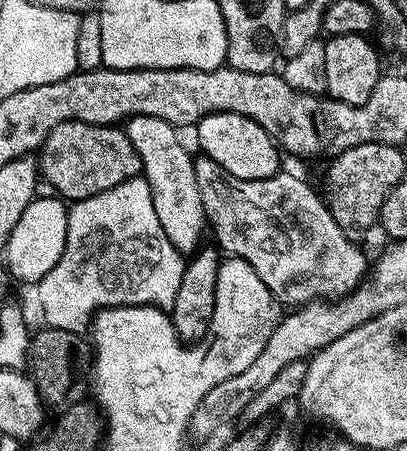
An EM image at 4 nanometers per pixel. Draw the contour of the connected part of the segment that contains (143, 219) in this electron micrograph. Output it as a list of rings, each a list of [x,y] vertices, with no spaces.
[[[143,177],[122,181],[122,185],[114,185],[114,189],[106,189],[94,197],[75,200],[68,209],[68,232],[62,257],[58,261],[58,265],[54,265],[54,269],[50,269],[50,273],[46,273],[46,277],[42,277],[34,287],[37,297],[40,298],[40,311],[44,314],[45,319],[43,322],[54,329],[84,333],[89,330],[97,310],[105,307],[163,307],[171,309],[176,300],[178,285],[182,285],[185,262],[185,256],[181,255],[178,249],[174,249],[174,245],[170,245],[170,237],[166,237],[166,233],[162,233],[162,225],[158,225],[158,217],[154,214],[154,201],[150,197],[150,185]]]

